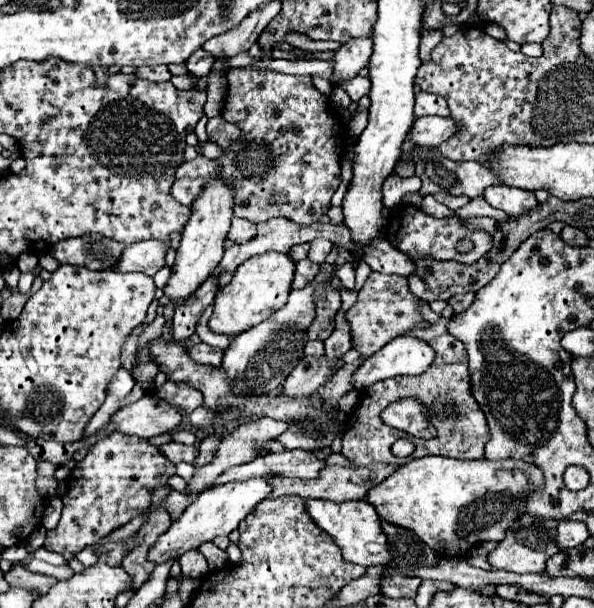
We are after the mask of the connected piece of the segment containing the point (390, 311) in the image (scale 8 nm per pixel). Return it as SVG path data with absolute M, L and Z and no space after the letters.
M371 273L357 295L357 303L347 311L347 321L351 325L353 347L361 353L361 359L371 357L383 345L387 345L393 337L405 335L407 331L423 325L423 317L419 315L419 303L405 277L399 275L385 275L385 273Z

